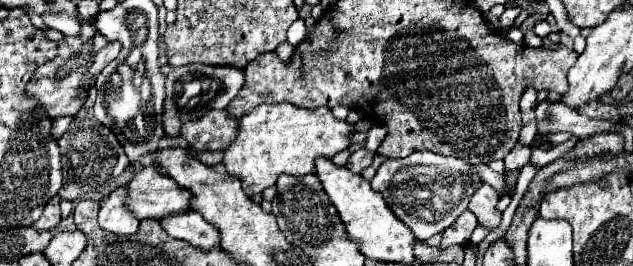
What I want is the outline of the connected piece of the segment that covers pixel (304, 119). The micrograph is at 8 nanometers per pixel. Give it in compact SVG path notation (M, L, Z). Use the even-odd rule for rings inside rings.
M291 103L257 105L253 111L245 113L237 123L237 137L223 151L223 165L231 177L237 177L243 183L243 191L249 197L263 193L267 187L273 187L281 173L315 173L315 157L333 157L335 153L349 147L351 131L366 133L373 125L368 119L362 119L355 124L337 121L331 115L331 109L327 107L303 109L293 107Z

